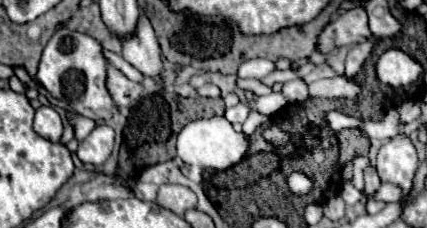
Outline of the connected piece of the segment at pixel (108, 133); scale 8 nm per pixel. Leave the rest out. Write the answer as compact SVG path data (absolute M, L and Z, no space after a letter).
M96 126L86 136L86 140L78 144L76 154L84 164L102 166L108 160L112 146L114 146L114 130L110 126Z

